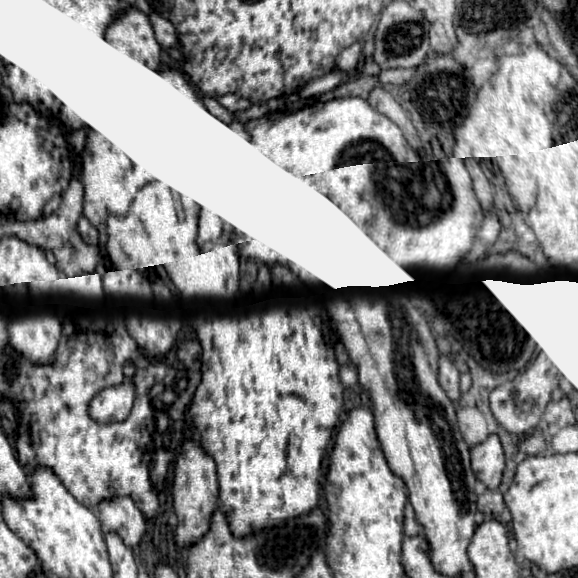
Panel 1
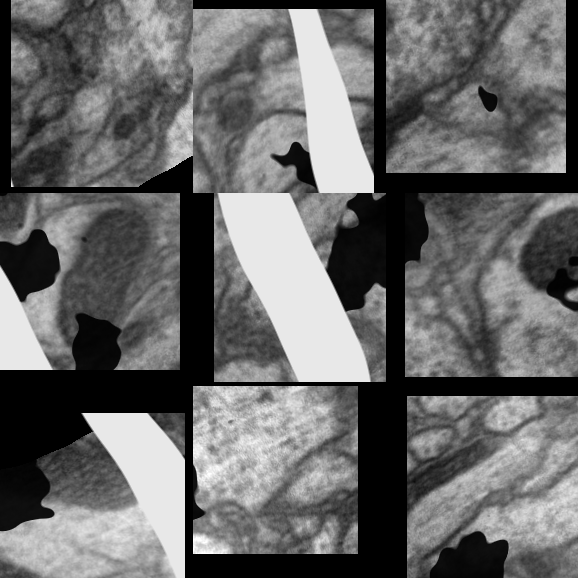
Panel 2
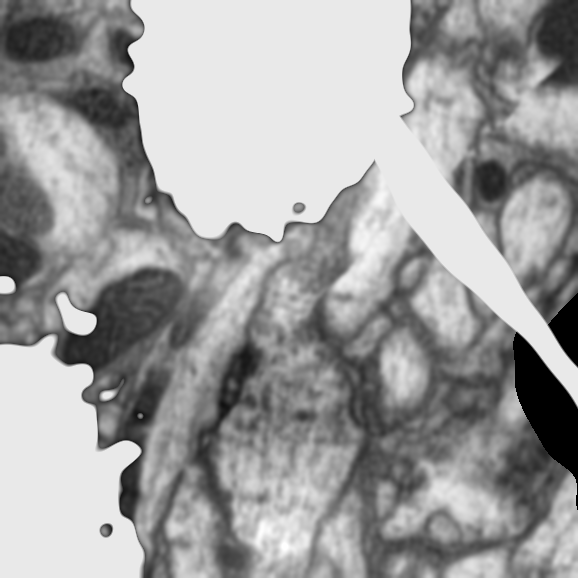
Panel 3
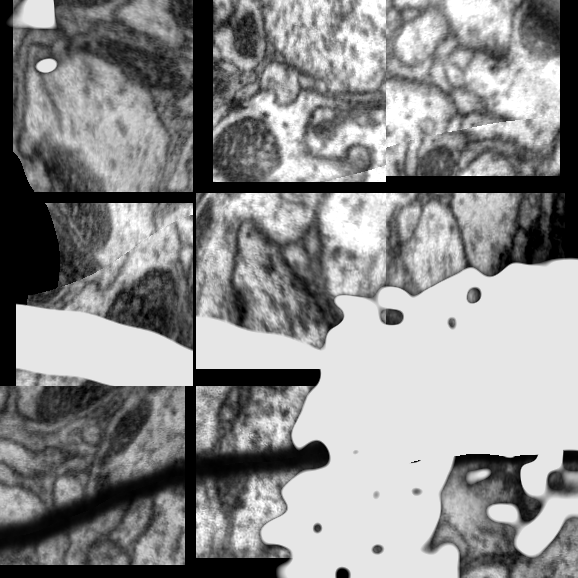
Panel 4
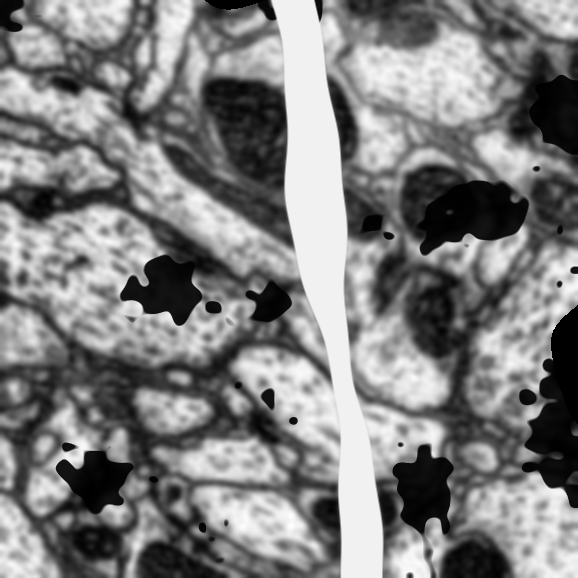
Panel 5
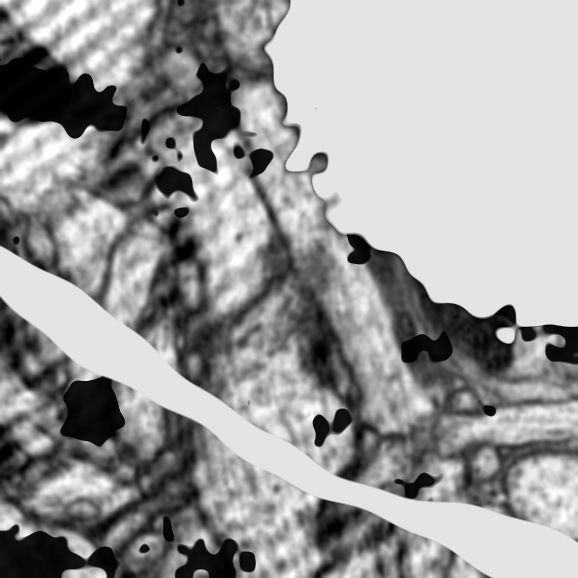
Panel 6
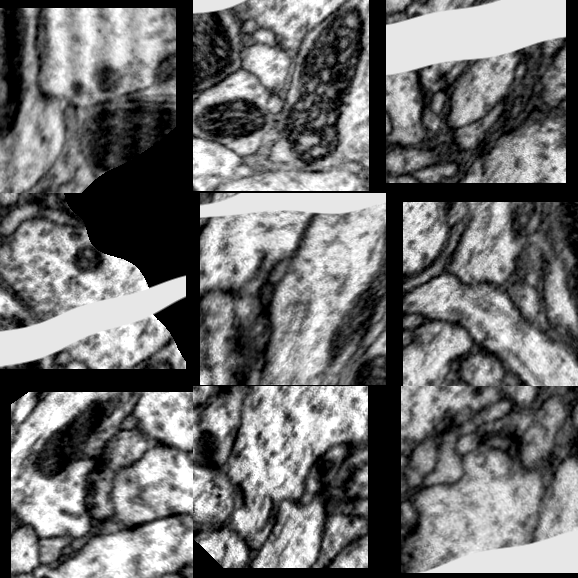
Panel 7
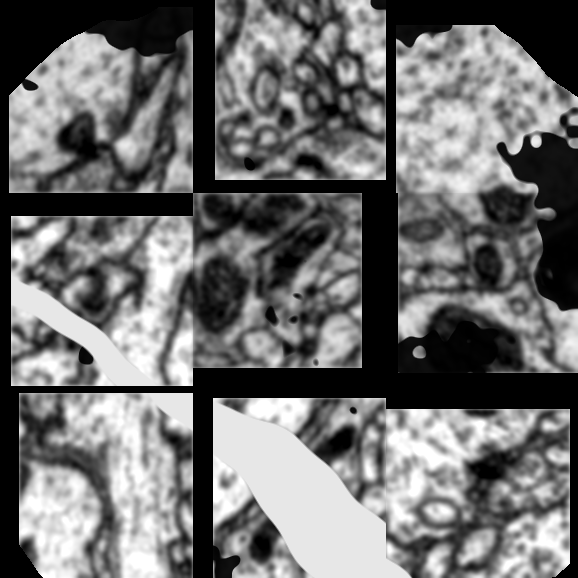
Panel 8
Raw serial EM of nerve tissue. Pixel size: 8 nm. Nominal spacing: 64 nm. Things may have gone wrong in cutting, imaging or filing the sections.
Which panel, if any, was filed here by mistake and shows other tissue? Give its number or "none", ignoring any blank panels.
8

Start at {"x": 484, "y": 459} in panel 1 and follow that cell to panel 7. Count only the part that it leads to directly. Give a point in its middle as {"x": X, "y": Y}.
{"x": 479, "y": 372}

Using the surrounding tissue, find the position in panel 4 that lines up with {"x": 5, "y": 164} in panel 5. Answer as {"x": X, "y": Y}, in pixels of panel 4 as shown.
{"x": 178, "y": 515}

